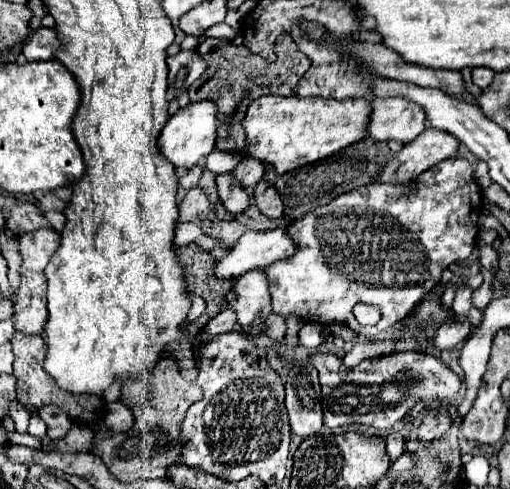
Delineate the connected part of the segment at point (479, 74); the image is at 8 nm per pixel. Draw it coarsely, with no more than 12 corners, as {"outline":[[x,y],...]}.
{"outline":[[474,68],[476,86],[486,88],[494,78],[490,68]]}

